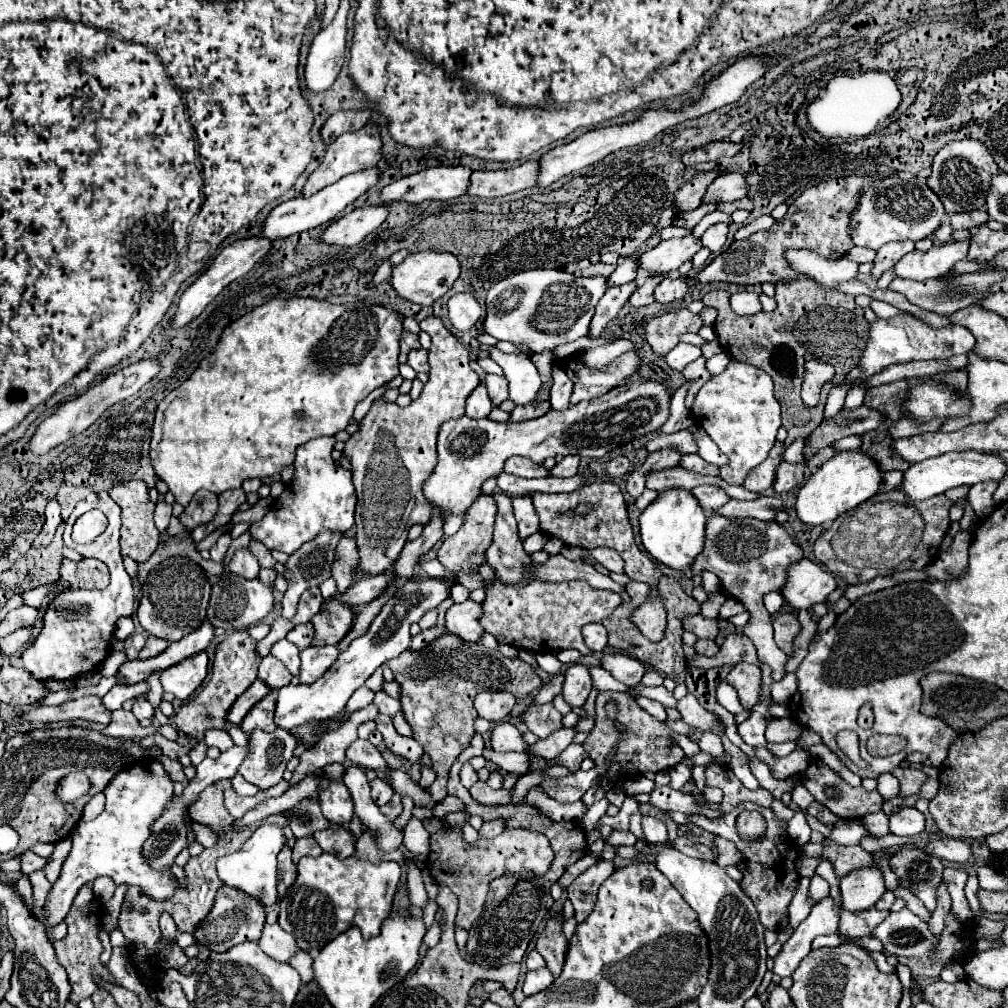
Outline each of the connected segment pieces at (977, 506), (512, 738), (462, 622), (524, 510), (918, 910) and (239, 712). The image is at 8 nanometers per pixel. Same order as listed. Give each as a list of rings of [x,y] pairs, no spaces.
[[[987,480],[987,484],[975,484],[975,486],[971,486],[967,498],[969,498],[969,502],[971,502],[971,506],[973,506],[973,510],[975,510],[975,514],[979,518],[987,518],[993,512],[995,502],[993,502],[991,496],[997,490],[997,486],[999,484],[991,482],[991,480]]]
[[[499,722],[491,734],[491,748],[495,752],[529,752],[529,744],[523,734],[511,722]]]
[[[465,600],[463,604],[453,604],[445,616],[445,632],[461,638],[463,642],[479,644],[483,638],[483,628],[479,626],[481,604]]]
[[[515,496],[513,510],[515,510],[515,520],[519,524],[521,540],[525,540],[527,536],[531,536],[539,530],[539,518],[537,518],[537,512],[531,504],[531,496]]]
[[[900,886],[894,891],[896,898],[901,898],[906,902],[906,907],[913,913],[917,914],[921,920],[928,922],[931,913],[926,909],[924,904],[909,890]]]
[[[255,680],[255,684],[251,684],[251,688],[247,688],[247,692],[243,692],[243,696],[239,696],[239,700],[235,700],[235,704],[231,706],[231,712],[227,712],[227,722],[229,724],[241,724],[243,716],[263,698],[267,696],[269,688],[261,682]]]

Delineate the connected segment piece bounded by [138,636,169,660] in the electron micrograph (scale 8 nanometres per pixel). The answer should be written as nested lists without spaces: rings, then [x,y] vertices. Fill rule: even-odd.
[[[149,636],[149,638],[147,638],[147,642],[145,642],[145,646],[143,646],[143,650],[138,654],[138,659],[144,660],[147,658],[153,658],[153,656],[157,656],[157,654],[165,652],[165,650],[167,650],[167,646],[169,646],[169,642]]]

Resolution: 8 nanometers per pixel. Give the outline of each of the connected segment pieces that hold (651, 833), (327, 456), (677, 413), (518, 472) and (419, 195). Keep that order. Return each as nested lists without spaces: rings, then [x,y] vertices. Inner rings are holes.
[[[643,816],[641,820],[641,828],[643,828],[643,836],[649,844],[661,846],[667,842],[667,828],[663,824],[663,820],[659,818],[651,818],[651,816]]]
[[[315,438],[297,448],[293,464],[295,472],[291,482],[285,486],[285,492],[275,500],[273,508],[261,522],[249,526],[253,540],[263,542],[267,550],[293,554],[301,548],[301,544],[313,540],[323,530],[345,534],[349,528],[353,528],[357,496],[351,482],[351,472],[335,464],[331,458],[333,444],[335,438]]]
[[[685,380],[683,386],[677,388],[677,392],[673,394],[673,400],[671,400],[671,416],[669,420],[665,422],[665,426],[661,428],[661,432],[665,434],[671,434],[671,432],[677,432],[677,430],[685,430],[689,426],[695,424],[693,420],[693,414],[685,408],[685,396],[687,396],[687,390],[689,390],[689,380]]]
[[[513,456],[505,462],[503,472],[513,474],[513,476],[521,476],[521,478],[541,478],[547,476],[549,470],[545,470],[539,464],[533,464],[529,458],[521,458],[521,456]]]
[[[435,166],[391,182],[381,190],[381,202],[421,204],[423,200],[453,200],[469,186],[471,170],[465,166]]]

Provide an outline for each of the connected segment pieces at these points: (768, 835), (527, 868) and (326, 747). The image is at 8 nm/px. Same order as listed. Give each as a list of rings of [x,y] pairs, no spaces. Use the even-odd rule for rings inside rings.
[[[743,802],[743,804],[739,804],[739,808],[735,808],[733,812],[735,812],[735,814],[741,814],[741,812],[745,812],[745,810],[749,810],[749,812],[755,810],[755,812],[763,814],[763,818],[765,818],[765,822],[767,822],[767,830],[765,830],[765,834],[763,834],[761,838],[743,840],[743,838],[739,836],[739,832],[737,832],[737,826],[735,826],[735,818],[737,818],[737,816],[723,816],[723,818],[717,818],[717,820],[709,820],[709,818],[703,816],[703,814],[695,814],[695,816],[687,814],[687,818],[689,818],[689,822],[691,822],[693,826],[699,826],[701,830],[707,830],[707,832],[711,832],[711,834],[719,834],[719,836],[723,836],[723,838],[735,842],[737,848],[745,854],[745,858],[747,858],[747,868],[749,868],[749,870],[743,870],[743,888],[745,888],[745,892],[749,894],[749,898],[753,900],[753,904],[755,904],[755,908],[757,908],[757,912],[759,912],[761,924],[765,926],[765,929],[776,930],[777,920],[779,920],[779,916],[782,916],[783,912],[787,910],[787,906],[789,906],[789,902],[791,902],[791,898],[793,898],[793,894],[795,894],[795,890],[797,890],[797,884],[799,884],[799,874],[795,872],[795,860],[797,860],[799,852],[795,850],[793,842],[787,840],[787,838],[781,834],[779,822],[777,822],[773,810],[763,808],[763,806],[759,808],[759,806],[753,804],[753,802]]]
[[[447,828],[431,836],[431,852],[429,852],[427,868],[437,884],[447,884],[451,892],[455,892],[455,896],[459,898],[459,912],[455,924],[469,930],[475,918],[481,914],[487,896],[487,884],[491,880],[503,874],[519,874],[519,872],[531,872],[535,876],[543,876],[549,870],[551,860],[553,860],[553,850],[549,846],[549,840],[537,832],[511,828],[499,834],[499,838],[493,840],[479,838],[475,844],[467,844],[463,840],[461,830]]]
[[[367,706],[363,710],[353,712],[351,718],[339,730],[323,734],[321,740],[313,748],[309,748],[301,754],[301,764],[293,772],[291,784],[301,782],[301,778],[305,774],[315,772],[319,766],[325,766],[331,762],[345,762],[345,750],[349,748],[349,744],[353,744],[357,740],[357,726],[363,722],[375,720],[375,716],[377,716],[377,708]]]

